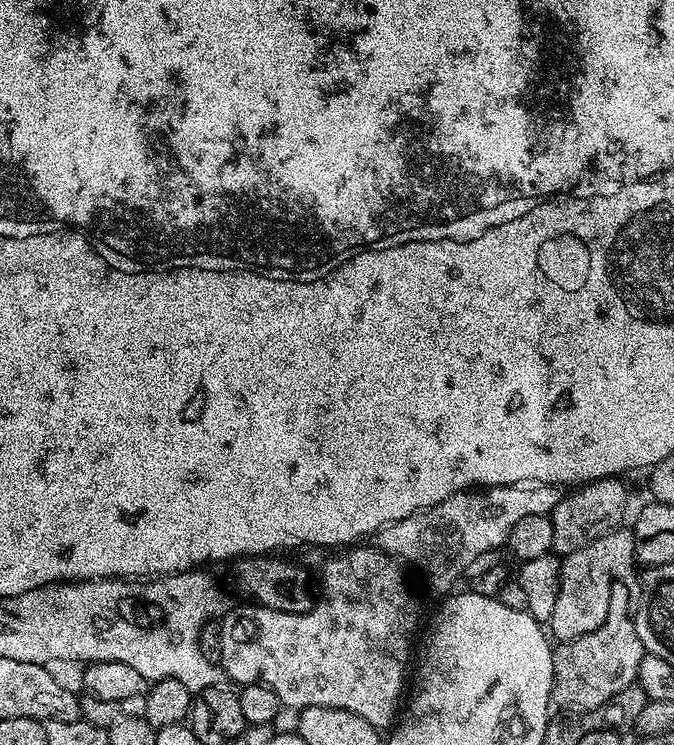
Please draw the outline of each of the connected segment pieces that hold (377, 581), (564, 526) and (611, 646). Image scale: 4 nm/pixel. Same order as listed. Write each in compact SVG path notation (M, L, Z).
M364 546L349 547L336 554L341 556L325 562L320 580L318 576L318 599L309 612L279 612L259 606L233 607L225 612L218 624L218 664L223 675L227 679L229 676L236 686L266 685L278 694L285 709L299 710L310 706L341 708L358 714L358 718L366 718L370 726L391 729L402 708L400 695L404 692L404 675L408 672L412 639L420 624L420 604L404 577L405 569L397 561L375 546L360 547Z
M605 478L581 484L569 494L561 495L558 506L550 513L554 526L552 552L563 558L571 552L582 550L590 542L602 538L625 523L624 507L628 504L628 492L623 479Z
M624 586L613 587L612 609L608 611L606 622L598 626L598 630L555 645L552 654L552 704L557 709L589 712L595 708L603 708L606 702L610 702L610 698L614 698L614 694L636 683L638 666L646 653L638 638L630 604L628 608L628 592L620 587Z

